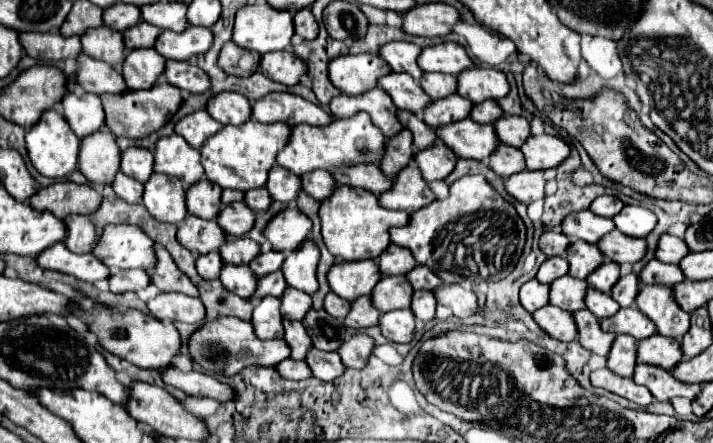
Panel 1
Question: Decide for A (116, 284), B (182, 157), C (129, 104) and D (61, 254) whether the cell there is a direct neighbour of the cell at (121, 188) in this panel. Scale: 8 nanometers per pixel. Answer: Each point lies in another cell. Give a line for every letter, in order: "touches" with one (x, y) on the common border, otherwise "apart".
A: apart
B: apart
C: apart
D: apart

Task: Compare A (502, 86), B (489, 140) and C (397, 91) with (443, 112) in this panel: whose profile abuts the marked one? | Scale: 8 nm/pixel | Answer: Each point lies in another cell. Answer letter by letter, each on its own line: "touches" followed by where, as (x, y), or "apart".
A: touches (466, 98)
B: touches (452, 122)
C: touches (425, 107)

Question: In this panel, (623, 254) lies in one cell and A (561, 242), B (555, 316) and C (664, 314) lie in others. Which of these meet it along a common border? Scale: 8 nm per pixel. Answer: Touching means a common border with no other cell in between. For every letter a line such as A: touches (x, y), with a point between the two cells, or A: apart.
A: apart
B: apart
C: apart

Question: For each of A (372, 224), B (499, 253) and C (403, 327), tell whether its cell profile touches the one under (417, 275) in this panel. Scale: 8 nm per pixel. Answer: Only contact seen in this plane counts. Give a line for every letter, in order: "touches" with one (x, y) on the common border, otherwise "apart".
A: apart
B: touches (431, 270)
C: apart

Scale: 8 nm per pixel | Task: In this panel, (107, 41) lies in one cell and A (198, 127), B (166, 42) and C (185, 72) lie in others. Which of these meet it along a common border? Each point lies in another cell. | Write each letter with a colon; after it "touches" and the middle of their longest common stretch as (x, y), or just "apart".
A: apart
B: apart
C: apart

